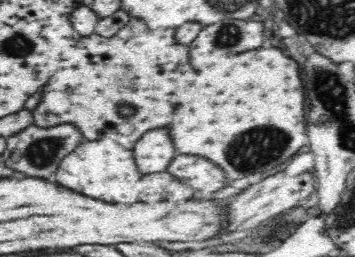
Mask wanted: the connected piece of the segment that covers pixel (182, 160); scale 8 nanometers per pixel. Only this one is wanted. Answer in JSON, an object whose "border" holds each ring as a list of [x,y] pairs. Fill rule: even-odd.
{"border":[[[176,154],[166,169],[188,184],[194,191],[192,196],[199,200],[214,198],[215,192],[228,184],[225,171],[201,156]]]}

